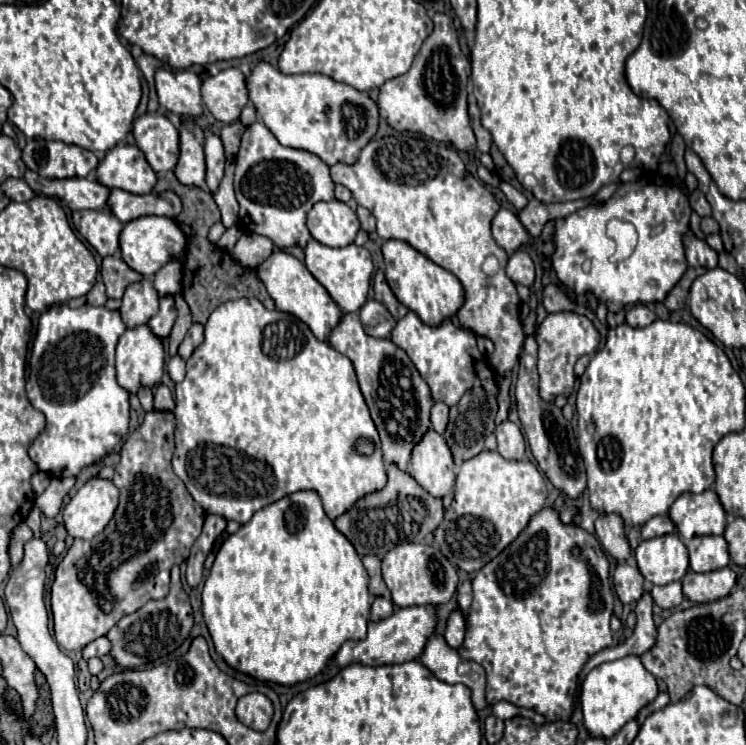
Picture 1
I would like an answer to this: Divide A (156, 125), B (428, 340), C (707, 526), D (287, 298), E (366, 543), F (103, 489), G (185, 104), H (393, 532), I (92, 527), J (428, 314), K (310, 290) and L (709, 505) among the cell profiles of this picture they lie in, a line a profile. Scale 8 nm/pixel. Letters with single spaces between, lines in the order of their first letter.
A
B
C L
D K
E H
F I
G
J

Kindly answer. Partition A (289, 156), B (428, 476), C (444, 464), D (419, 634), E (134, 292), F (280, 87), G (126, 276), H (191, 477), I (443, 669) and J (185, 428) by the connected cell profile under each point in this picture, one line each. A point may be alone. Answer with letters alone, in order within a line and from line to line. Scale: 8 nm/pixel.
A
B C
D
E
F
G
H J
I

